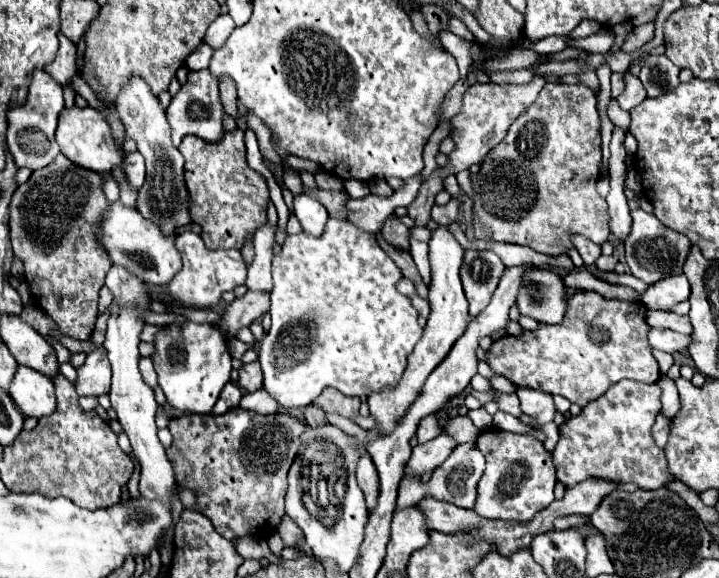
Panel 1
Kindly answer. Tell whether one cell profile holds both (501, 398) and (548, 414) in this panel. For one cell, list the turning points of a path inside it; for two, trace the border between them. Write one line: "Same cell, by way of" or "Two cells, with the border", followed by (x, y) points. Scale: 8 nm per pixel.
Two cells, with the border (516, 393), (518, 395), (518, 398), (520, 399), (523, 415)

